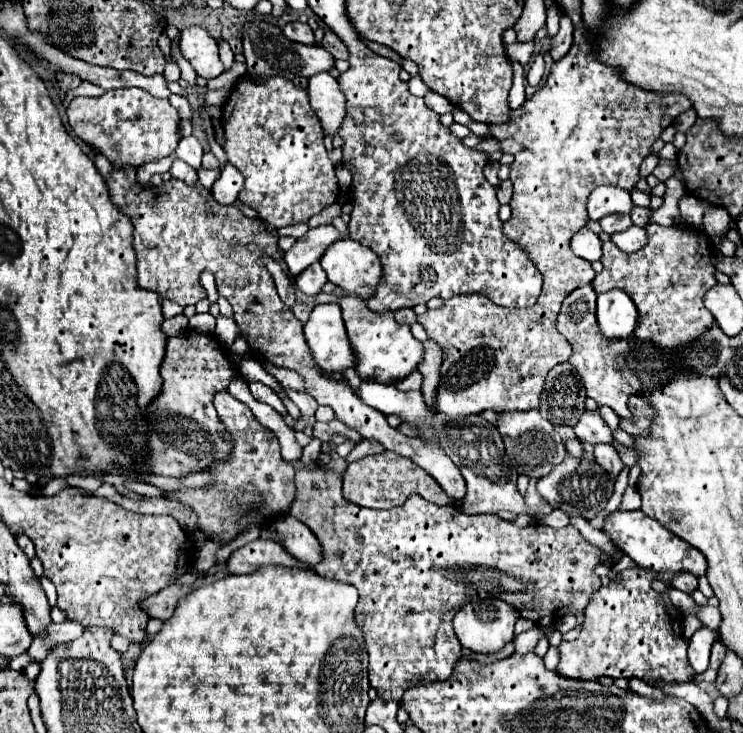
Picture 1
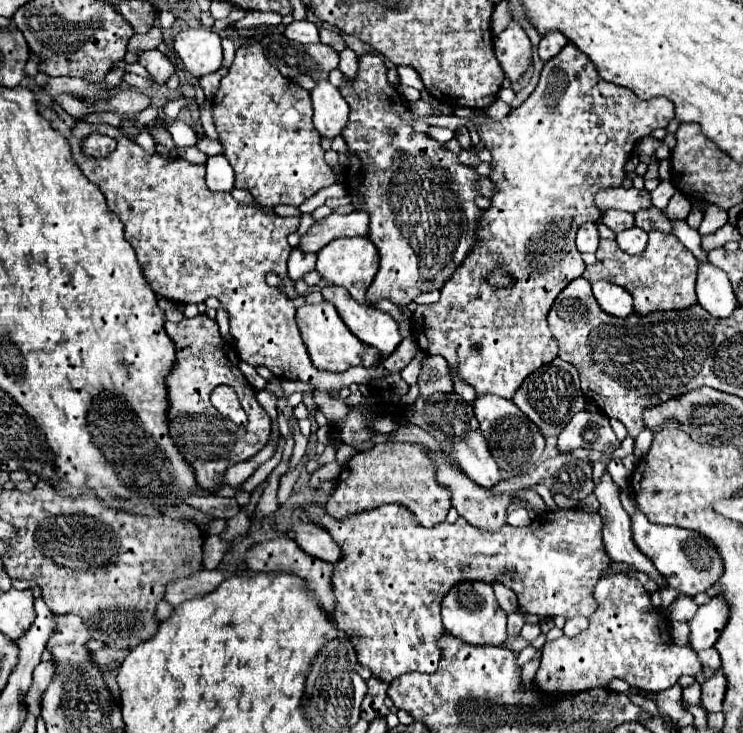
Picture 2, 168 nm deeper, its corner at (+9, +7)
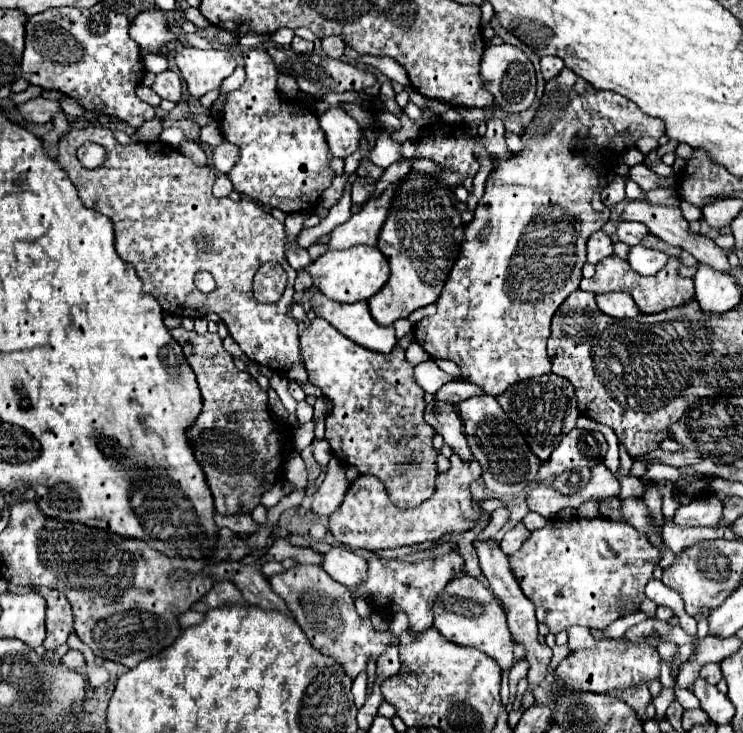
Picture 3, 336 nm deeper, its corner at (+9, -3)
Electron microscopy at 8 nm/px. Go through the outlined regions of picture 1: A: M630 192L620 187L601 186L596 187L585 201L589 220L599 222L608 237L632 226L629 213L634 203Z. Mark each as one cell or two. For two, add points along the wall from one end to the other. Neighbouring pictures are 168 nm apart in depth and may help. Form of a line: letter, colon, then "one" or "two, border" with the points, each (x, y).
A: two, border (628, 214), (605, 214), (599, 221)

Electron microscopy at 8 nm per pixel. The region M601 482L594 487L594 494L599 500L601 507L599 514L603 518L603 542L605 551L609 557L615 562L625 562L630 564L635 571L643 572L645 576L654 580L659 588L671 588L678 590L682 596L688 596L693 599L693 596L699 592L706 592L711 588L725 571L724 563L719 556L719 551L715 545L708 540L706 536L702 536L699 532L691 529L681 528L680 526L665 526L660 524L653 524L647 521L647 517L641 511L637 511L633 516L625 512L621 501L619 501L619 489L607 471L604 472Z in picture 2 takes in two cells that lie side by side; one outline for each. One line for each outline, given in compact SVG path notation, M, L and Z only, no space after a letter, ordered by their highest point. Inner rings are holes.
M607 471L604 472L601 482L594 487L594 494L599 500L601 507L599 508L599 514L601 518L603 518L603 542L605 551L609 557L611 557L615 562L625 562L625 564L630 564L635 571L643 572L645 576L654 580L659 588L667 588L668 583L664 576L659 573L658 570L655 569L655 565L653 561L650 560L646 554L643 554L639 547L636 547L635 541L633 539L633 533L631 528L631 517L621 505L621 501L619 501L619 489L615 484L611 476Z
M637 511L630 517L636 547L639 547L639 550L653 561L655 569L665 577L668 585L678 590L682 596L688 596L693 599L693 596L696 596L699 592L706 592L705 590L708 590L719 581L725 571L724 563L721 556L719 556L719 551L706 536L702 536L695 530L681 528L680 526L653 524L647 521L647 517L641 511Z

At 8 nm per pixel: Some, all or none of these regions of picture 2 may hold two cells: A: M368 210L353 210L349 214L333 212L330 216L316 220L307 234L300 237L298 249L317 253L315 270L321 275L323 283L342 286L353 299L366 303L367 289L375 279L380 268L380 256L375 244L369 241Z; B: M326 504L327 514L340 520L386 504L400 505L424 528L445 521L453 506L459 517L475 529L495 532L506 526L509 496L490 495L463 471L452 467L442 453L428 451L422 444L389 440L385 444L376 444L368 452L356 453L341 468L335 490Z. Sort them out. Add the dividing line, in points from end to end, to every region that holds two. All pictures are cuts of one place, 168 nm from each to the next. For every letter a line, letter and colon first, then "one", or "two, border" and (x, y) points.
A: two, border (367, 237), (337, 237), (329, 241), (318, 253)
B: two, border (429, 451), (428, 454), (436, 466), (436, 478), (450, 491), (452, 505)

